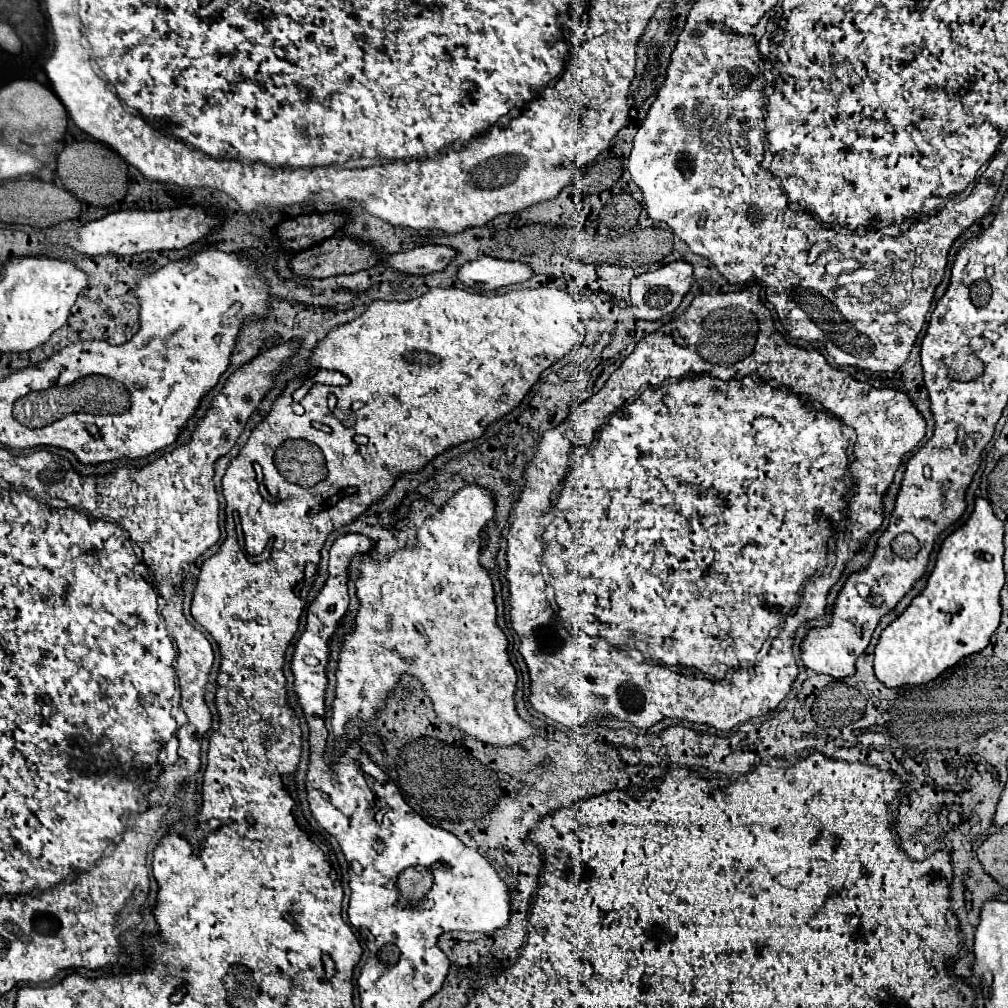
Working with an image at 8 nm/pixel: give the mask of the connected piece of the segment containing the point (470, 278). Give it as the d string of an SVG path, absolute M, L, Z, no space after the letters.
M482 257L460 267L458 279L476 289L496 291L500 287L516 285L532 277L532 269L520 261L504 261L496 257Z

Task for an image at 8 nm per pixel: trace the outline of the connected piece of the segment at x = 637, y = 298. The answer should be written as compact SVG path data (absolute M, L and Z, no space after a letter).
M674 261L674 263L660 267L658 271L634 277L632 285L630 285L630 301L634 305L634 317L646 319L646 321L656 321L662 315L670 315L682 303L682 297L690 291L692 281L694 281L692 265L686 261Z

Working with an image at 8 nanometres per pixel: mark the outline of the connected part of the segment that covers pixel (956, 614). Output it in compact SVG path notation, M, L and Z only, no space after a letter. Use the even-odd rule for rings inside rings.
M978 497L972 517L950 537L944 539L936 557L936 567L930 573L926 589L918 597L914 597L910 607L894 623L890 623L882 631L874 653L874 673L882 685L886 685L888 689L898 689L904 685L924 685L936 679L948 667L956 665L960 659L972 653L980 653L990 643L992 633L1000 625L1000 615L1002 615L1000 591L1006 581L1002 565L1002 555L1004 555L1002 539L1004 539L1004 523L996 519L990 503ZM948 615L952 619L950 623L946 623Z

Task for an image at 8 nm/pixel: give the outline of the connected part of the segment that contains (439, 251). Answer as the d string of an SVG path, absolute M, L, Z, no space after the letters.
M426 245L416 247L406 253L390 255L386 257L386 263L398 271L414 273L414 275L426 275L434 271L444 271L446 265L454 259L456 249L444 247L444 245Z

